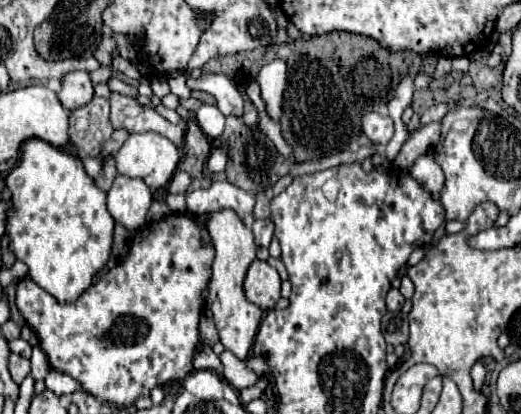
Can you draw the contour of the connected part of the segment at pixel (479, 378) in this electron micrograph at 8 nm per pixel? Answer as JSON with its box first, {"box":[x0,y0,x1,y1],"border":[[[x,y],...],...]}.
{"box":[471,361,485,391],"border":[[[477,361],[477,363],[473,365],[471,377],[473,377],[473,387],[479,391],[479,389],[483,387],[483,383],[485,383],[485,367],[483,367],[481,361]]]}

